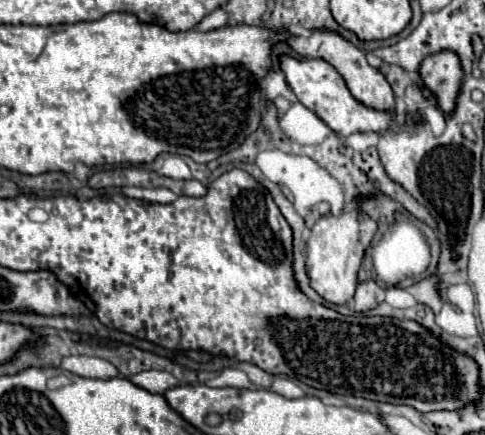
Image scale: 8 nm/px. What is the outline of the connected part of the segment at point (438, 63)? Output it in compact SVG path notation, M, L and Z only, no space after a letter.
M439 51L419 65L419 83L435 99L439 111L449 119L457 109L457 97L465 81L461 59L455 51Z

